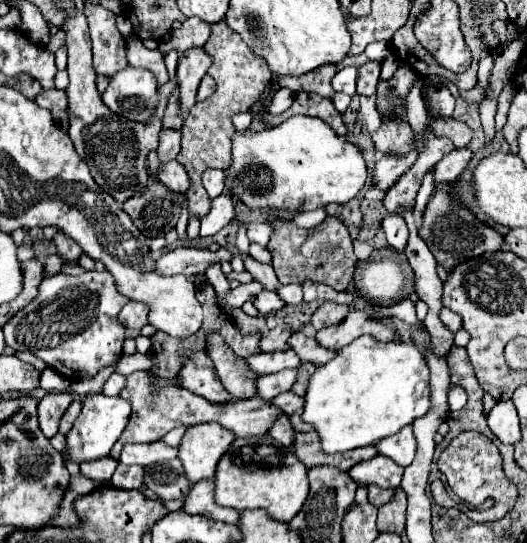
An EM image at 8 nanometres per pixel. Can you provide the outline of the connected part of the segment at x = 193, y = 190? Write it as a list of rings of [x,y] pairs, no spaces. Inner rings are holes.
[[[224,21],[212,25],[212,33],[204,49],[214,59],[212,67],[208,69],[208,75],[214,77],[218,87],[210,99],[196,103],[188,111],[184,119],[184,127],[181,128],[181,150],[176,158],[191,179],[188,191],[182,193],[188,200],[189,216],[198,219],[209,212],[211,205],[211,200],[201,182],[202,173],[210,168],[225,170],[232,163],[232,135],[236,133],[232,125],[232,117],[236,113],[248,111],[262,97],[264,89],[272,79],[272,73],[268,71],[264,59],[252,55],[252,51],[248,51],[248,45],[240,39],[240,35],[236,35]]]

